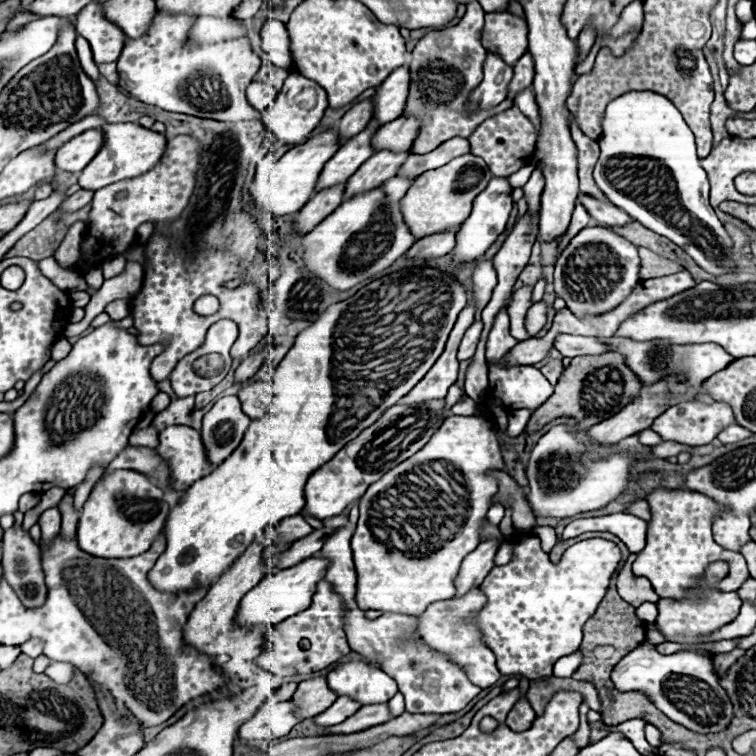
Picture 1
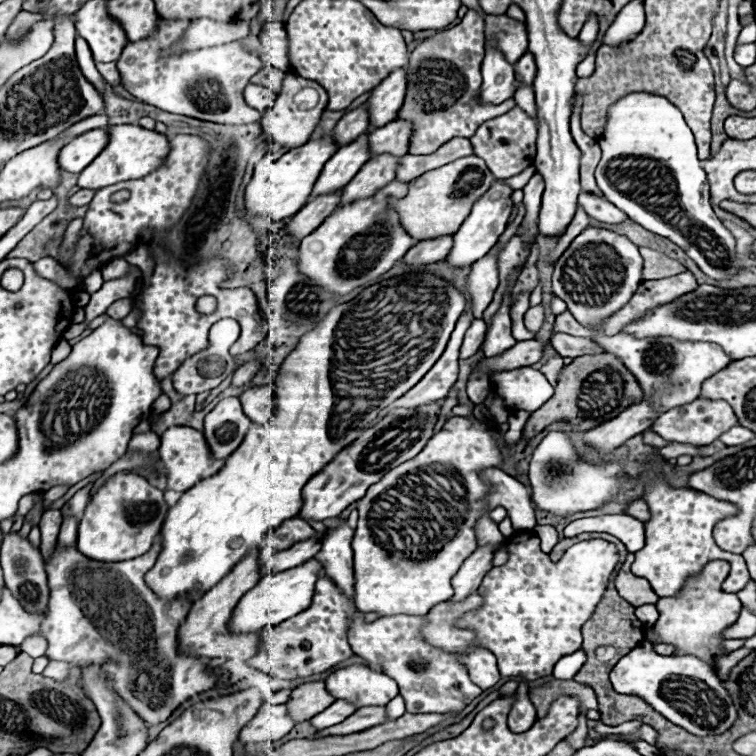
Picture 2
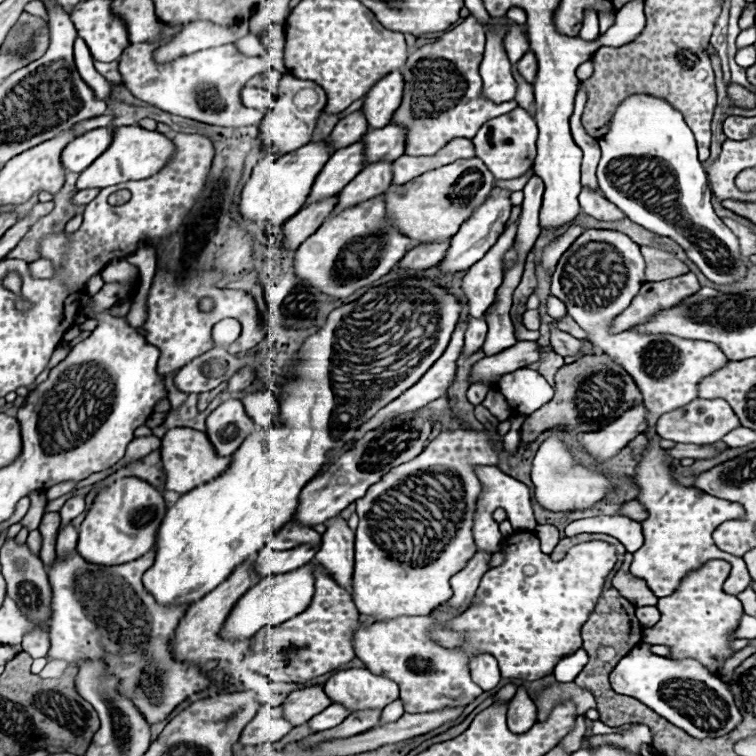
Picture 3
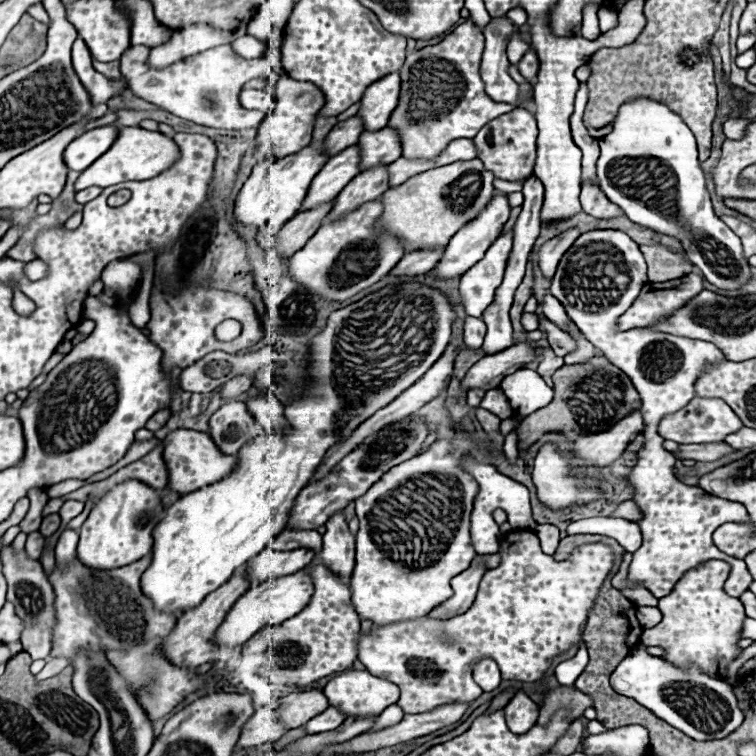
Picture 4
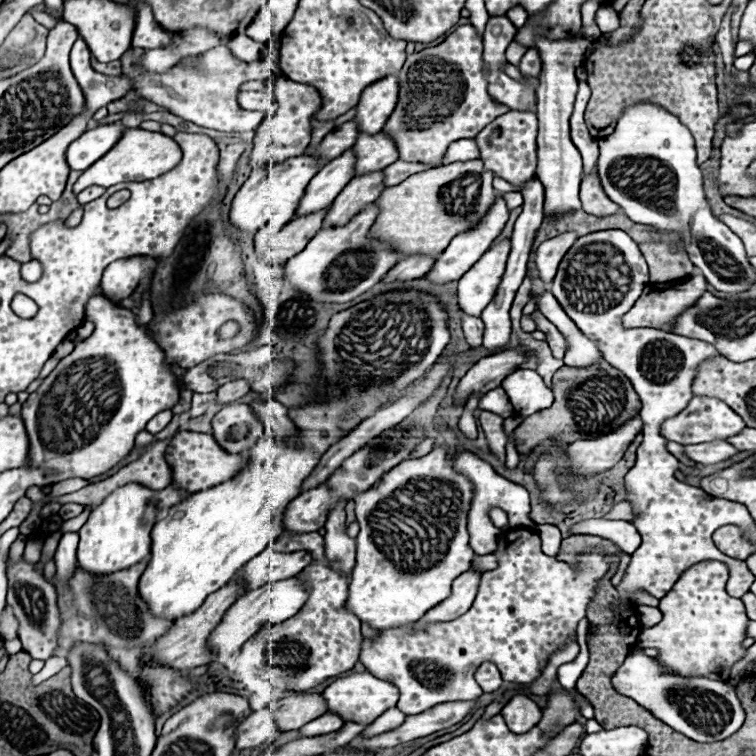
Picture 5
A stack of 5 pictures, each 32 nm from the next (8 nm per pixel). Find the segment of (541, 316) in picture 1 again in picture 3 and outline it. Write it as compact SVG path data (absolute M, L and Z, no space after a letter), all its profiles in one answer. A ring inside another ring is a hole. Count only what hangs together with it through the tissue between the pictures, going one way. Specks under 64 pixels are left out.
M534 308L534 310L526 310L524 316L522 316L522 322L528 330L538 330L540 324L542 324L542 318L540 318L540 308Z

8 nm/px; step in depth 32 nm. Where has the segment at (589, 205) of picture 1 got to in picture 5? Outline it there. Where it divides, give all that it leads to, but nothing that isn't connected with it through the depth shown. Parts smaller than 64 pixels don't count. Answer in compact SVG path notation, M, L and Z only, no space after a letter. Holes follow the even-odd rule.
M596 172L582 180L580 200L582 200L582 210L586 210L588 214L608 216L608 214L618 214L620 212L620 208L604 194Z

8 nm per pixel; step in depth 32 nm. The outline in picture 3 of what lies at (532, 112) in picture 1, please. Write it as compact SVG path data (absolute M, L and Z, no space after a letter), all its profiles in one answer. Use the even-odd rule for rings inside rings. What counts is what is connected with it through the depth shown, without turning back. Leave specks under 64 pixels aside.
M514 70L512 74L514 74L516 82L518 82L518 94L516 94L518 106L522 106L524 110L528 110L528 112L534 116L534 92L532 92L532 84L524 82L524 80L518 76L516 70Z

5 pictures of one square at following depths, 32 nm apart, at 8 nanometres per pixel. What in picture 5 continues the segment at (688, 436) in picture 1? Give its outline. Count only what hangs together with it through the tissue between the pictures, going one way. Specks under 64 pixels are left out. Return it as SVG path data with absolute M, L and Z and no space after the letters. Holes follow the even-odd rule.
M694 396L688 402L686 410L682 410L674 418L666 418L666 422L662 422L660 432L666 440L678 442L678 444L702 444L702 442L726 440L728 436L734 436L744 428L746 428L746 424L742 422L742 418L734 410L730 410L730 406L726 406L722 400L708 398L708 396Z

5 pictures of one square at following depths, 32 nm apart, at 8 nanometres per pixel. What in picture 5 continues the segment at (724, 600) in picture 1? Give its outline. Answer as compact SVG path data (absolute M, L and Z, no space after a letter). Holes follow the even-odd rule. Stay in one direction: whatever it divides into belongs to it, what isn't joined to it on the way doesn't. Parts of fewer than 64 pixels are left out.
M708 560L702 564L692 566L690 570L686 570L680 580L674 584L674 588L670 590L670 594L666 594L664 598L660 598L660 612L662 612L662 622L652 626L652 628L644 628L638 636L638 646L640 648L658 648L660 654L656 656L664 666L670 666L674 672L682 674L682 676L706 676L706 678L716 678L726 682L730 676L730 668L736 660L740 660L746 654L746 648L742 646L742 640L746 638L746 608L742 604L742 600L732 598L726 594L724 586L728 580L728 566L724 566L718 560Z

